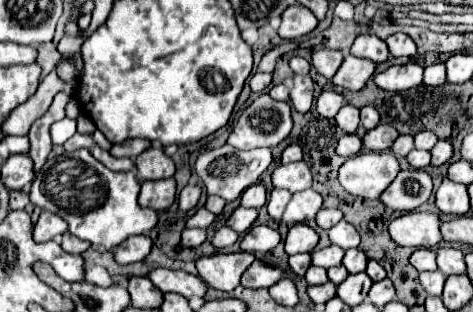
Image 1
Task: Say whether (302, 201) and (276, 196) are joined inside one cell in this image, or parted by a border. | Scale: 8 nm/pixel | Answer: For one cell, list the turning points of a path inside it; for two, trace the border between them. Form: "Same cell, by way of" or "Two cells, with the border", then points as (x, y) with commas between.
Two cells, with the border (282, 219), (283, 212), (285, 211), (285, 208), (287, 207), (289, 200), (291, 199), (292, 193)

